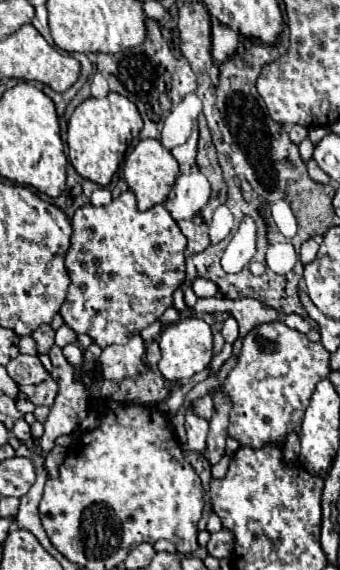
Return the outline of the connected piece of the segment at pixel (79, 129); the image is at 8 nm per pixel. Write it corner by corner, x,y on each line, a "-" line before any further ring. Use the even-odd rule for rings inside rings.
111,92
105,98
89,98
81,102
71,120
67,130
67,146
69,146
69,160
73,168
87,180
107,186
117,172
125,152
129,148
131,138
137,138
143,128
143,118
137,106
121,94

